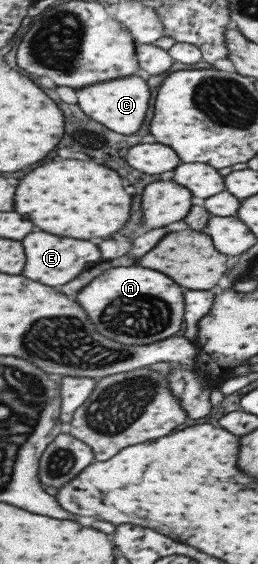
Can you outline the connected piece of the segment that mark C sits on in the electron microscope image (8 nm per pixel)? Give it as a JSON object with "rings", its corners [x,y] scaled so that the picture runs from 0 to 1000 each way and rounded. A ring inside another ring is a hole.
{"rings":[[[508,133],[508,137],[469,137],[469,140],[446,140],[422,144],[422,147],[399,147],[399,151],[360,151],[353,158],[306,158],[298,168],[306,168],[314,193],[345,207],[360,207],[368,215],[399,218],[407,225],[422,225],[453,236],[523,239],[562,218],[593,161],[562,147],[562,140],[547,140],[531,133]]]}

